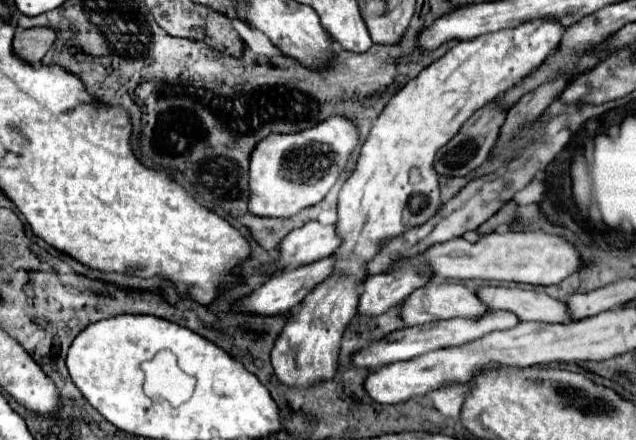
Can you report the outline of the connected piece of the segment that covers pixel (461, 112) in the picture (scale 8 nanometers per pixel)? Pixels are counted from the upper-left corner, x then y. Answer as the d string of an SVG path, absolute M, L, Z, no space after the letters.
M527 21L515 29L501 29L491 35L481 35L469 41L459 41L443 59L431 63L431 67L423 69L415 79L411 79L383 109L383 113L373 123L373 129L361 147L361 157L357 161L355 173L345 181L341 193L339 193L339 219L337 219L337 231L343 239L343 245L339 251L335 251L337 267L335 275L327 279L323 285L313 289L307 299L303 299L301 309L297 307L281 337L277 339L271 361L277 377L291 387L309 387L321 379L331 379L335 375L337 355L339 355L339 343L341 335L355 315L355 307L359 301L357 287L363 279L363 267L369 259L373 259L381 243L387 237L401 235L409 227L415 227L419 223L425 223L441 205L439 199L439 181L433 167L435 153L455 137L455 131L461 129L461 125L483 105L493 101L495 97L503 95L507 89L515 87L523 77L527 77L535 67L539 67L547 55L553 53L557 43L563 37L563 27L559 21Z

